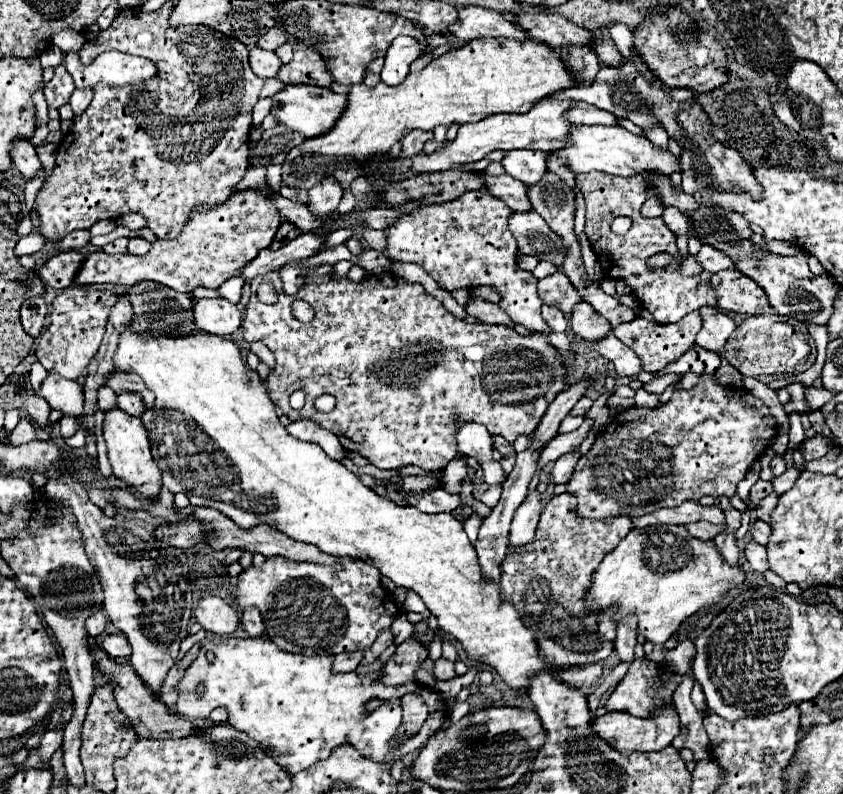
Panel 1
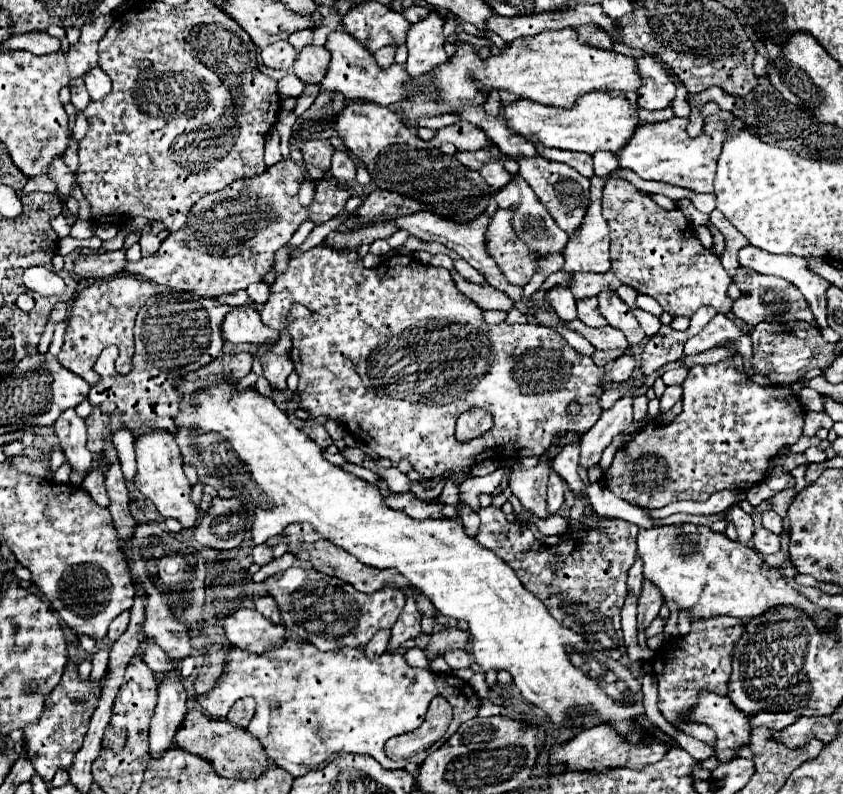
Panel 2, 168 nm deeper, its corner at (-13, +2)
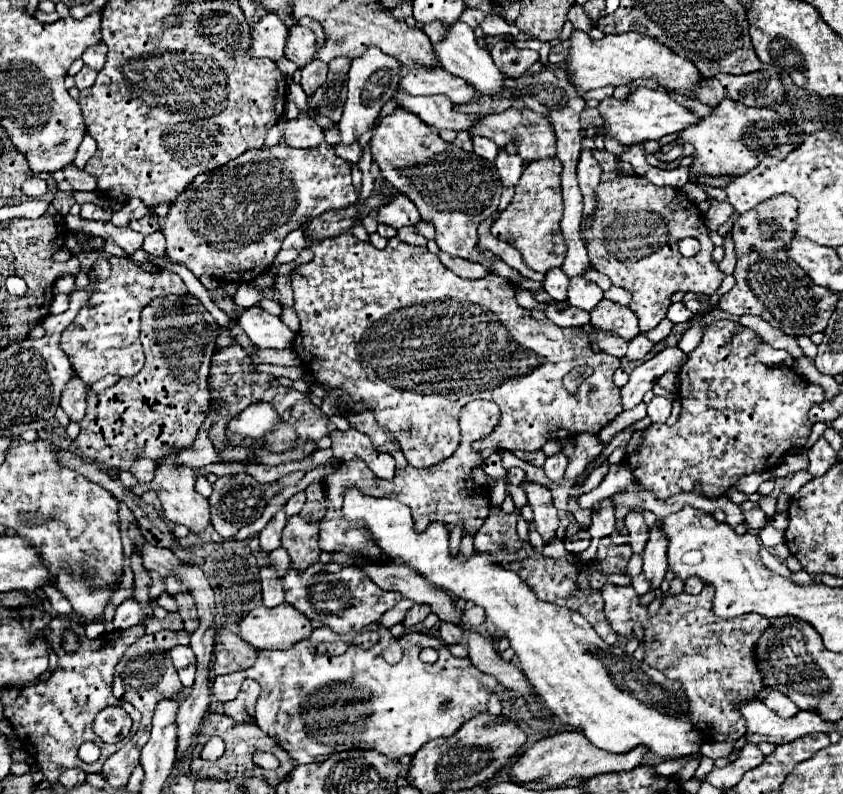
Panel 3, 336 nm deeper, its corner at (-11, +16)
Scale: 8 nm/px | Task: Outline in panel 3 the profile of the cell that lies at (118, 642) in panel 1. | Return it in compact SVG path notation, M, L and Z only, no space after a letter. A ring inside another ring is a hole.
M176 646L176 648L172 648L170 652L168 652L168 656L172 658L172 662L174 662L174 666L180 670L180 668L186 668L186 666L190 666L190 664L196 664L196 656L194 656L194 652L192 652L192 648L190 646Z

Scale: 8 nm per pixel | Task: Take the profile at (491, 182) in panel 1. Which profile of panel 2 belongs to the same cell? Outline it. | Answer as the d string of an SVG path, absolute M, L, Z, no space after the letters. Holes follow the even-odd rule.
M488 162L486 166L482 166L480 170L482 178L486 178L486 182L492 186L492 190L500 190L502 186L508 186L510 180L514 180L514 174L506 172L502 162Z

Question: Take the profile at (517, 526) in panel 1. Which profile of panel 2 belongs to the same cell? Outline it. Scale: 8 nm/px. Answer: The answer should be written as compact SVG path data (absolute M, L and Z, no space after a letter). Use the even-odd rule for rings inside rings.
M552 472L548 480L548 506L546 508L550 510L550 514L554 514L562 506L564 506L564 482L556 472Z

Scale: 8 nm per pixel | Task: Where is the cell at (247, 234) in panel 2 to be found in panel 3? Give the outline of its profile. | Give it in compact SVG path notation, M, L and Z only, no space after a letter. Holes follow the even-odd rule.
M278 144L252 148L212 172L202 172L172 202L162 224L166 258L184 264L198 278L210 274L220 282L254 282L274 260L288 232L308 224L326 210L340 210L358 202L358 192L350 178L350 166L350 162L336 156L334 146L330 144L320 144L316 148L288 148Z

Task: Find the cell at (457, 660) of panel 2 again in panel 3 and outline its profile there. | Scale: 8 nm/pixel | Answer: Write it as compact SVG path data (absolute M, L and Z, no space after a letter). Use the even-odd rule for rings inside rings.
M440 622L440 638L450 646L450 644L460 644L462 638L464 638L464 632L452 624L452 622Z

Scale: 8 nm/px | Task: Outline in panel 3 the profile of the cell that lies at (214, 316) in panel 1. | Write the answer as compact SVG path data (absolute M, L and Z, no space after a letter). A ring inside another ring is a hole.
M260 306L248 308L238 320L236 320L242 330L250 336L256 348L290 348L294 340L294 332L278 318L268 314Z

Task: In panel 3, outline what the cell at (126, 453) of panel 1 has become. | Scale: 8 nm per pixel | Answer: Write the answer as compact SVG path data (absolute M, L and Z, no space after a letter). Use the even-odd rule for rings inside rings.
M316 450L312 456L300 460L300 462L286 462L286 464L280 464L280 466L264 466L264 464L242 464L242 462L230 462L230 463L215 463L208 464L202 468L192 469L186 468L186 466L178 466L176 464L176 456L170 456L162 462L158 462L158 468L156 468L156 476L152 482L138 482L132 487L131 491L141 496L148 490L156 490L158 492L158 498L162 502L162 508L164 508L164 516L174 522L174 524L182 524L186 528L190 528L190 532L204 532L208 526L210 526L210 504L208 504L208 498L200 496L196 490L194 490L194 482L201 475L207 473L213 473L217 477L236 474L236 472L248 472L250 476L254 476L258 482L274 482L274 480L280 480L284 474L288 472L294 472L294 470L312 470L320 464L328 464L332 460L332 450Z

